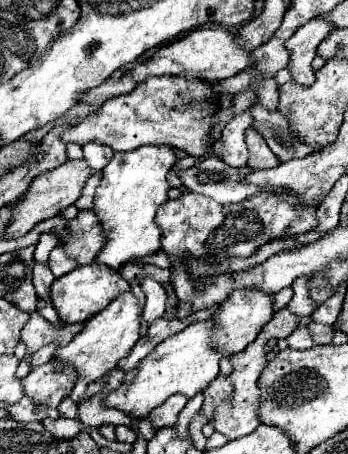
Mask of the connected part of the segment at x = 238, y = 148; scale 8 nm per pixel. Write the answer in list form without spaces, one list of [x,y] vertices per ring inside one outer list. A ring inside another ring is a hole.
[[[242,114],[232,118],[230,124],[224,126],[222,130],[222,144],[224,144],[224,152],[222,152],[222,160],[228,165],[236,168],[247,166],[248,148],[244,144],[244,130],[252,124],[252,116]]]

